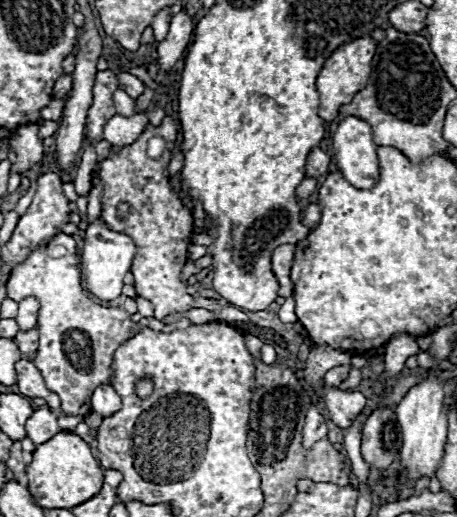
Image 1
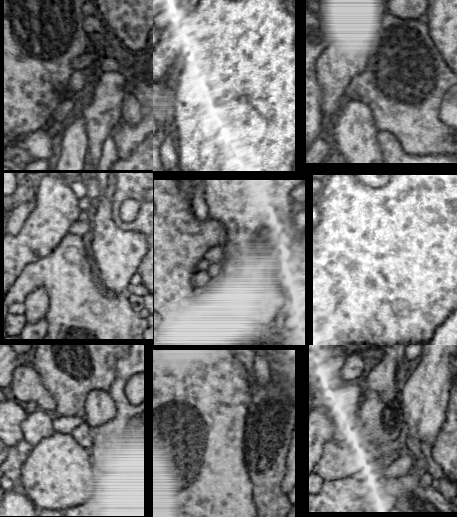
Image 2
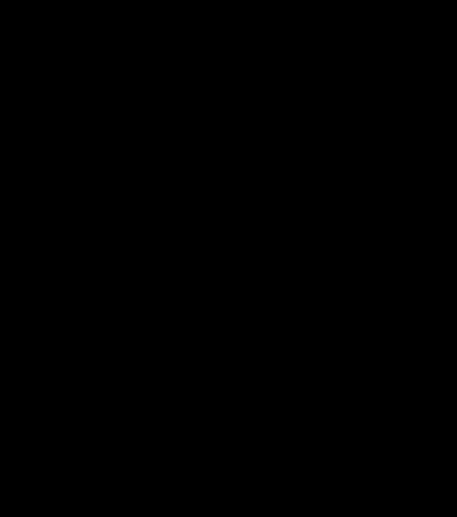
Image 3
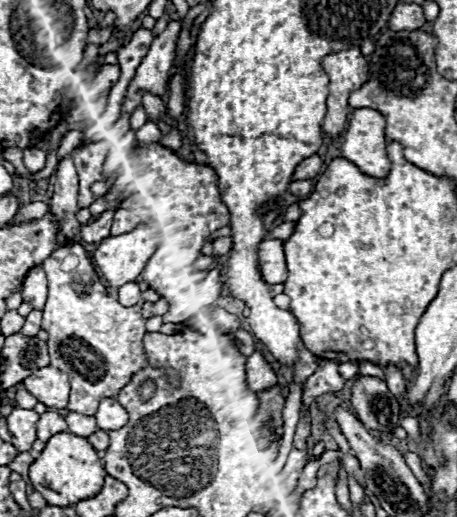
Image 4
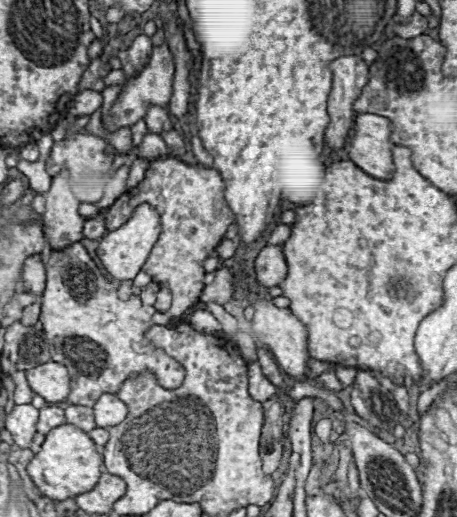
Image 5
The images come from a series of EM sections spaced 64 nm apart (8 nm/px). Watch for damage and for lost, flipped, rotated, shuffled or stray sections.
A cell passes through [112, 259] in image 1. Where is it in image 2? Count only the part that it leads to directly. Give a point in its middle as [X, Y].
[119, 253]

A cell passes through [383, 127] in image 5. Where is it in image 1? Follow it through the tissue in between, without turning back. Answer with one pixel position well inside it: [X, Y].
[356, 153]

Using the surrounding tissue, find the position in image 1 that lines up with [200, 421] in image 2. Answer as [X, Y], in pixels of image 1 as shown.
[207, 412]

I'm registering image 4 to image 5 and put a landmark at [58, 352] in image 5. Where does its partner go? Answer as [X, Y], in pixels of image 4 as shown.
[60, 357]

